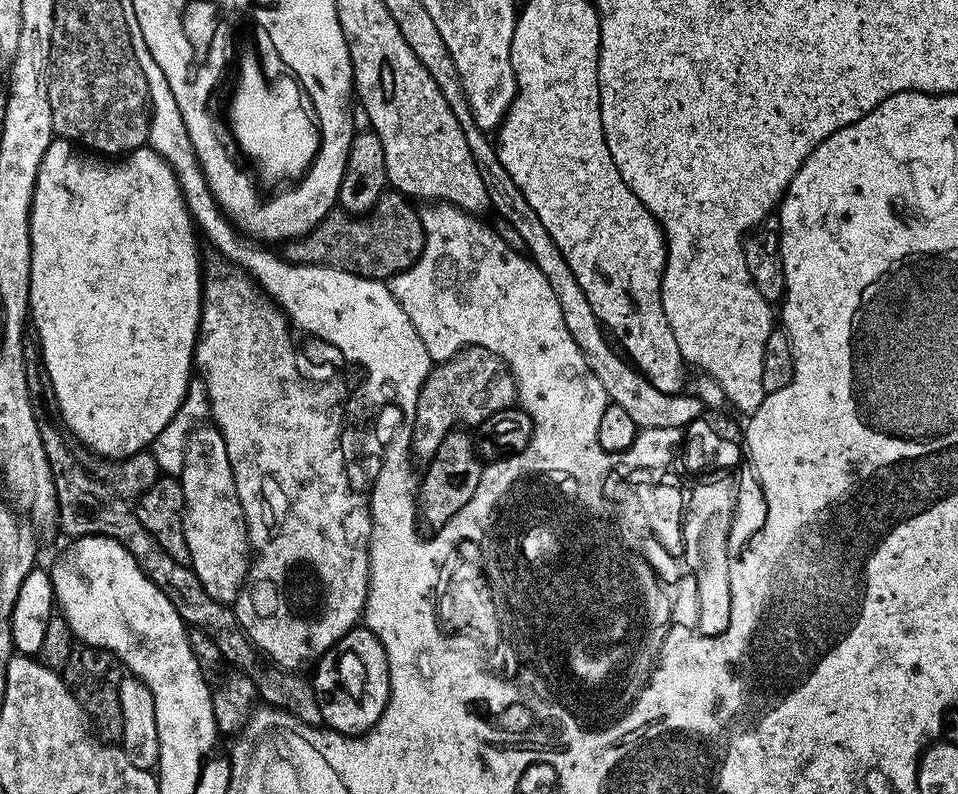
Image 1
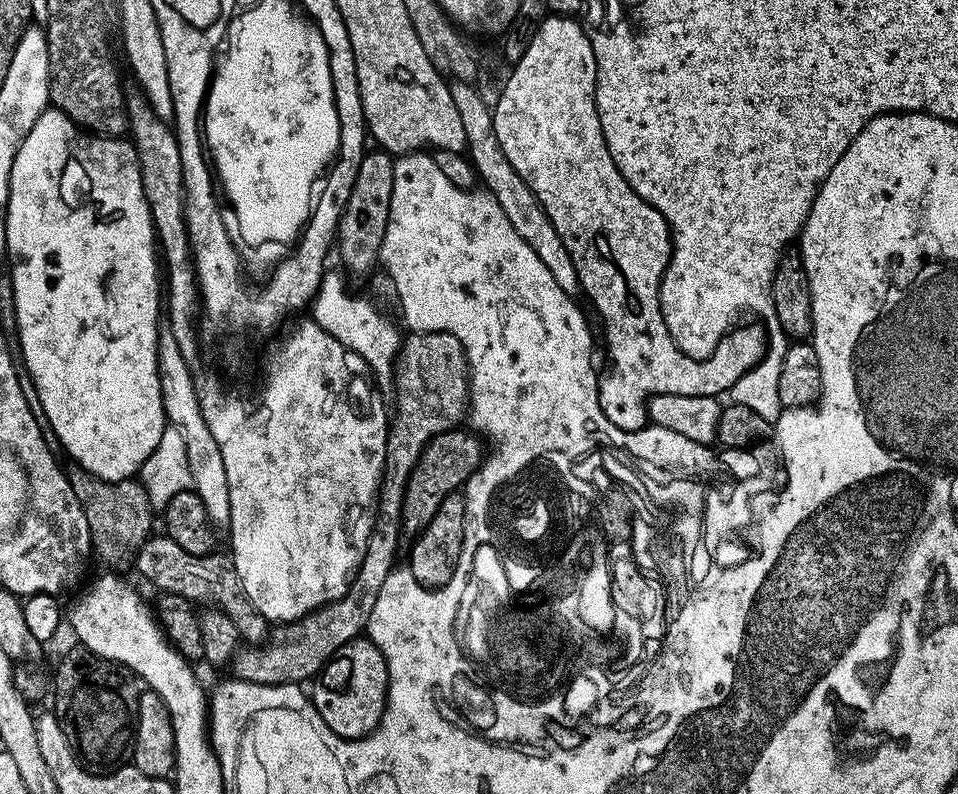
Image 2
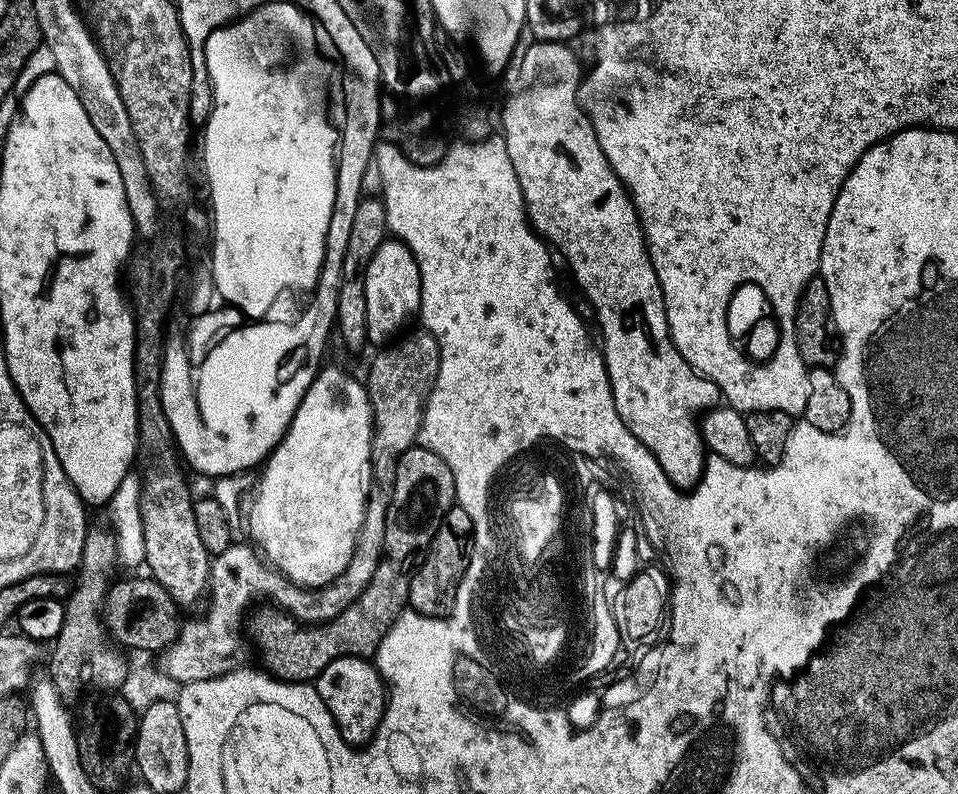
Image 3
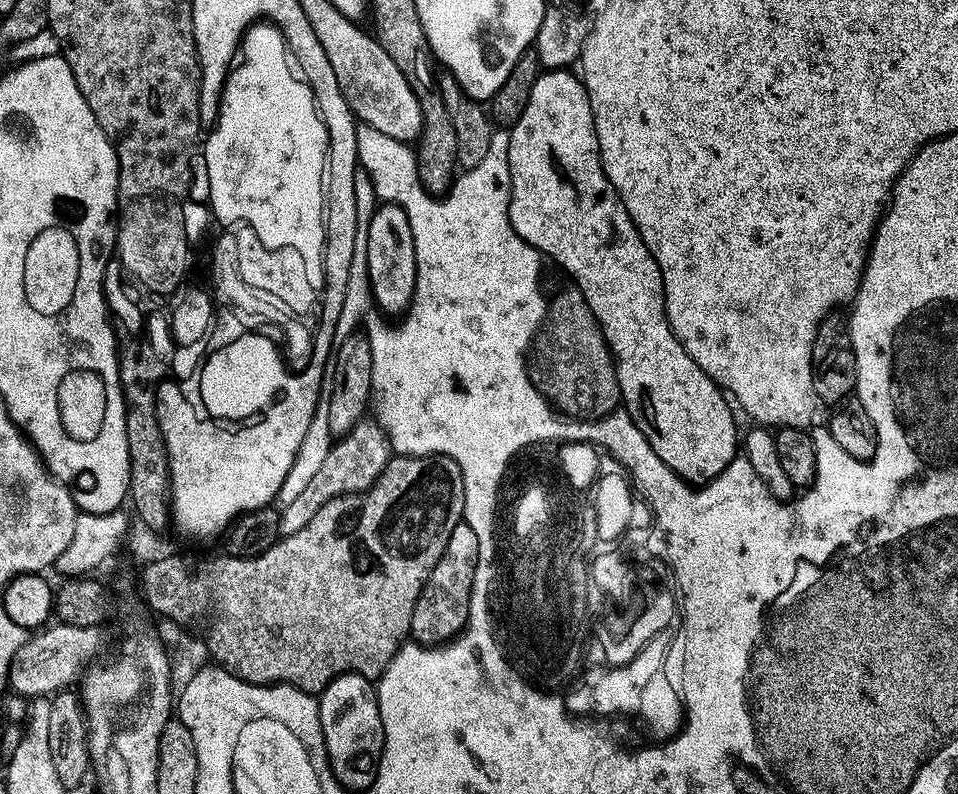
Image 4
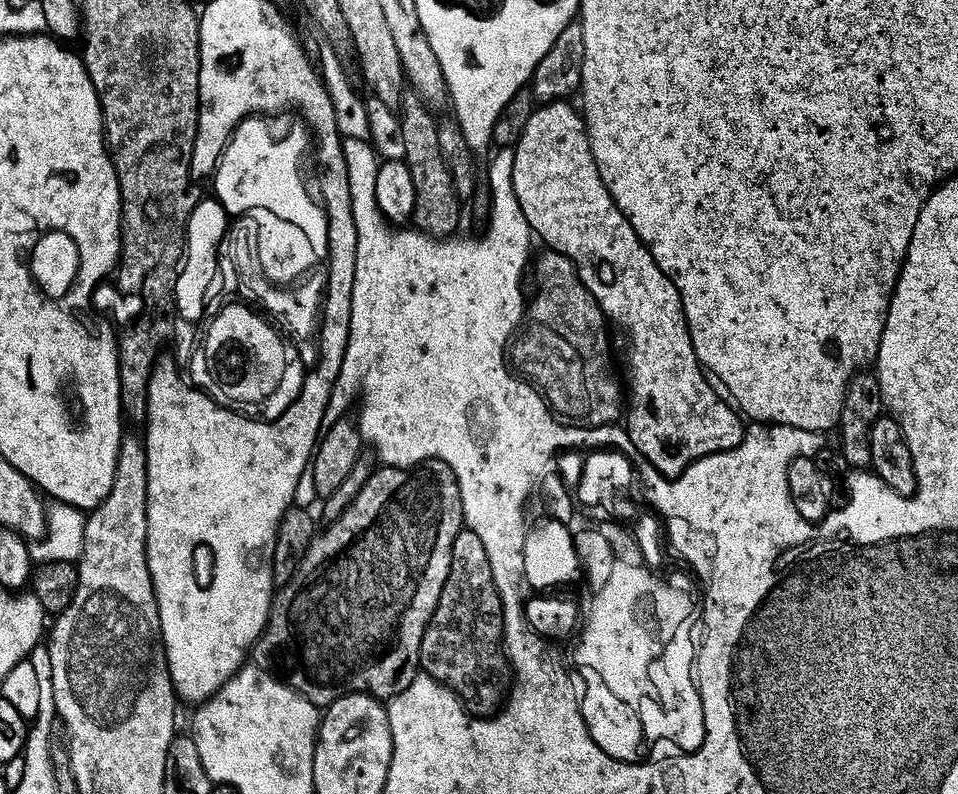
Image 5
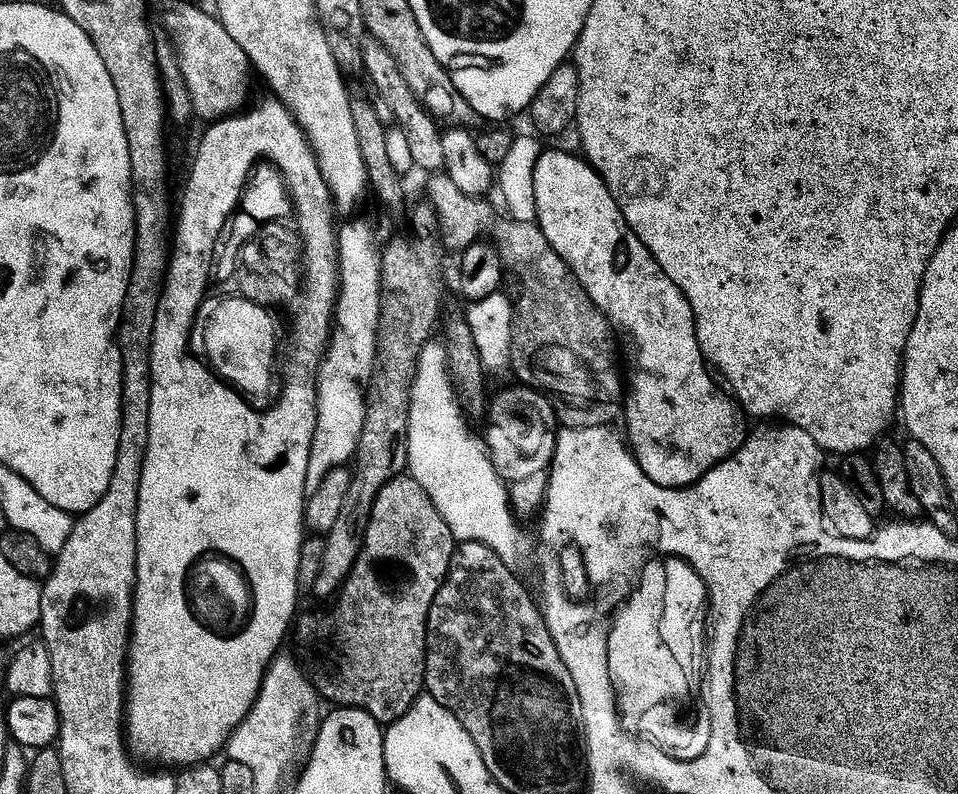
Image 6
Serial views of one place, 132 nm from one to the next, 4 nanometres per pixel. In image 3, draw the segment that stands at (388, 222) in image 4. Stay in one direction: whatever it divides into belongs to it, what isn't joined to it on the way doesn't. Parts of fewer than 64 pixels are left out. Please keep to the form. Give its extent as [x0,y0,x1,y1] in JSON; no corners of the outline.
[364,238,422,342]

